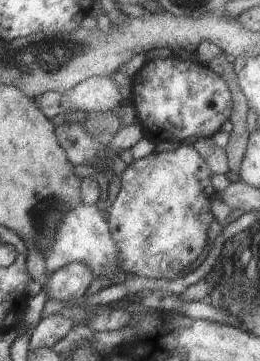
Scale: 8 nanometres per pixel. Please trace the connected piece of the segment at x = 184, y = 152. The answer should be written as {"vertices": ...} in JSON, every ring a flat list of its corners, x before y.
{"vertices":[[181,144,177,146,176,149,172,151,162,151,154,152,148,154,139,159,132,159,132,161,126,165,125,170,120,176,120,188,114,198,110,207,106,210,106,219,109,226,110,234,118,252,116,252,116,260,118,260,118,266,122,268,126,273,131,273,136,276,144,276,144,278,164,278,168,280,176,280,184,276,184,270,188,271,188,267,192,265,196,268,200,264,200,254,203,250,204,244,206,242,207,230,210,223,212,222,213,216,210,212,210,201,216,194,212,188,210,182,210,176,212,175,212,170,210,170,208,164,204,162,204,159,196,152,193,145]]}

